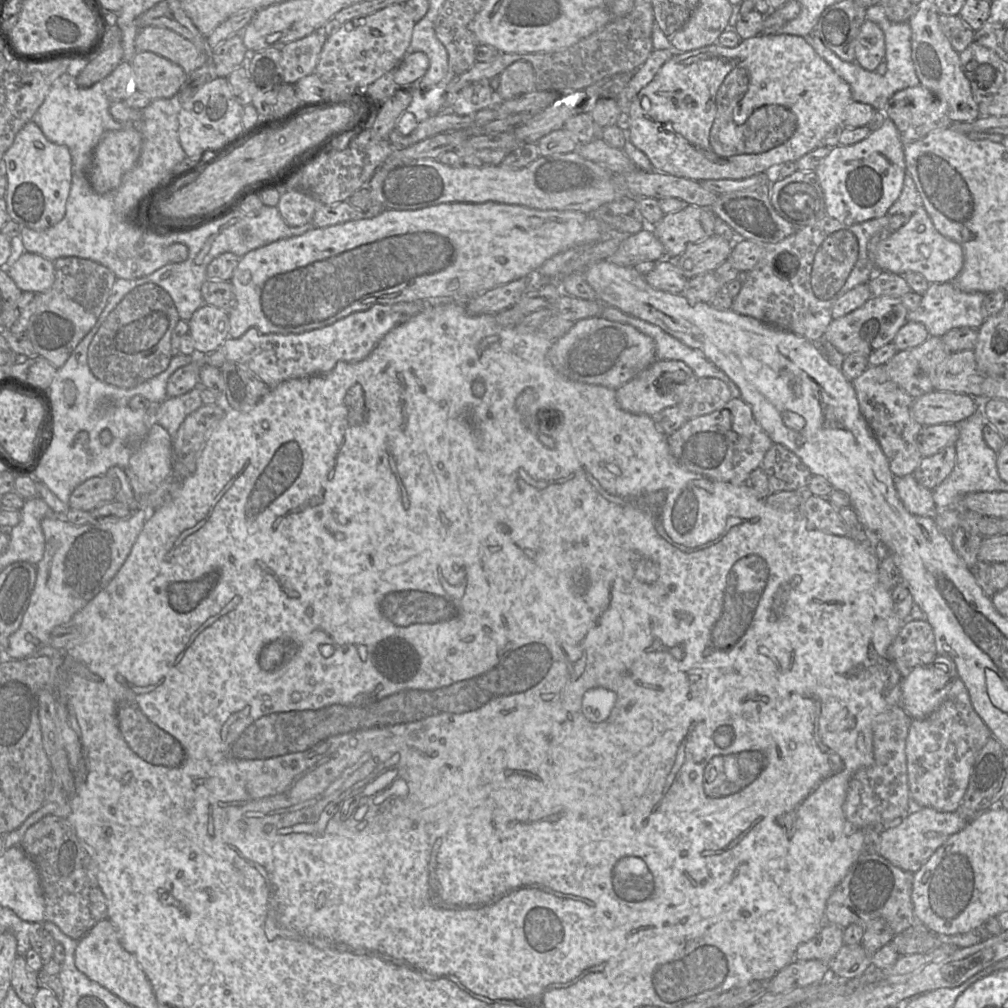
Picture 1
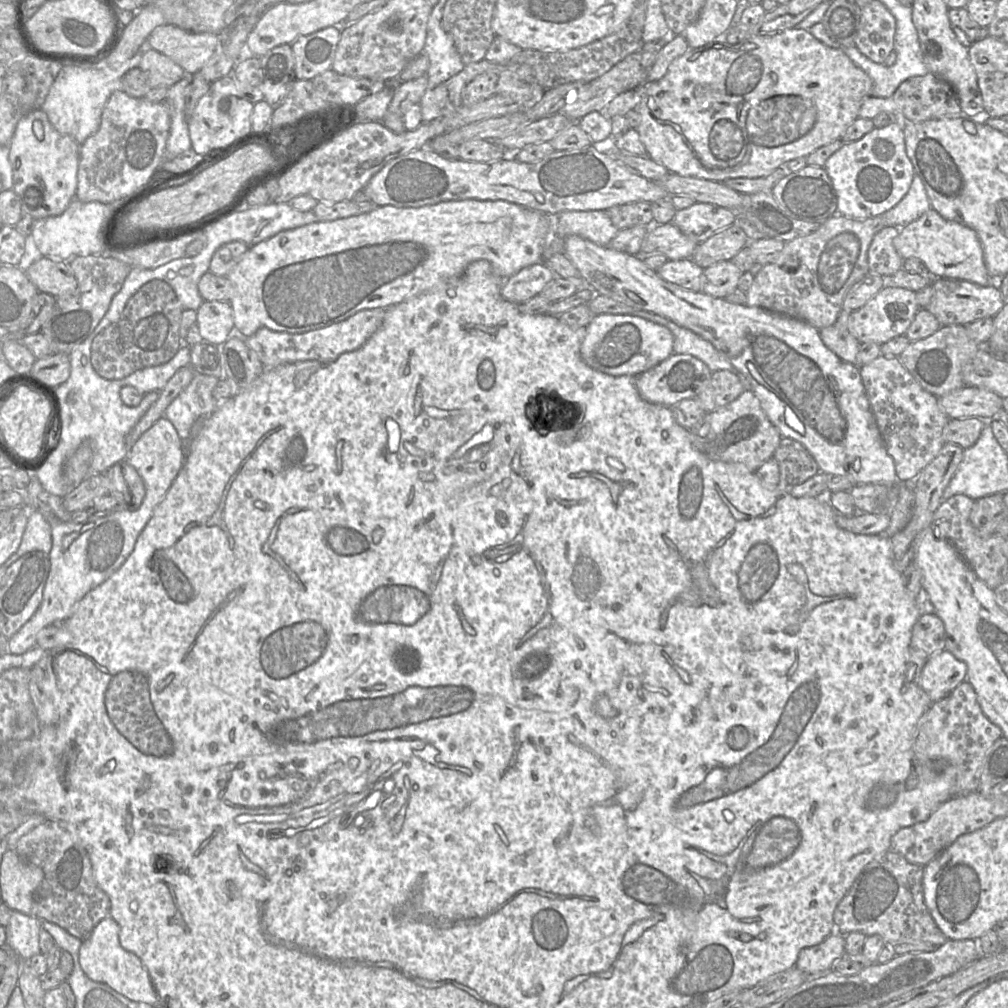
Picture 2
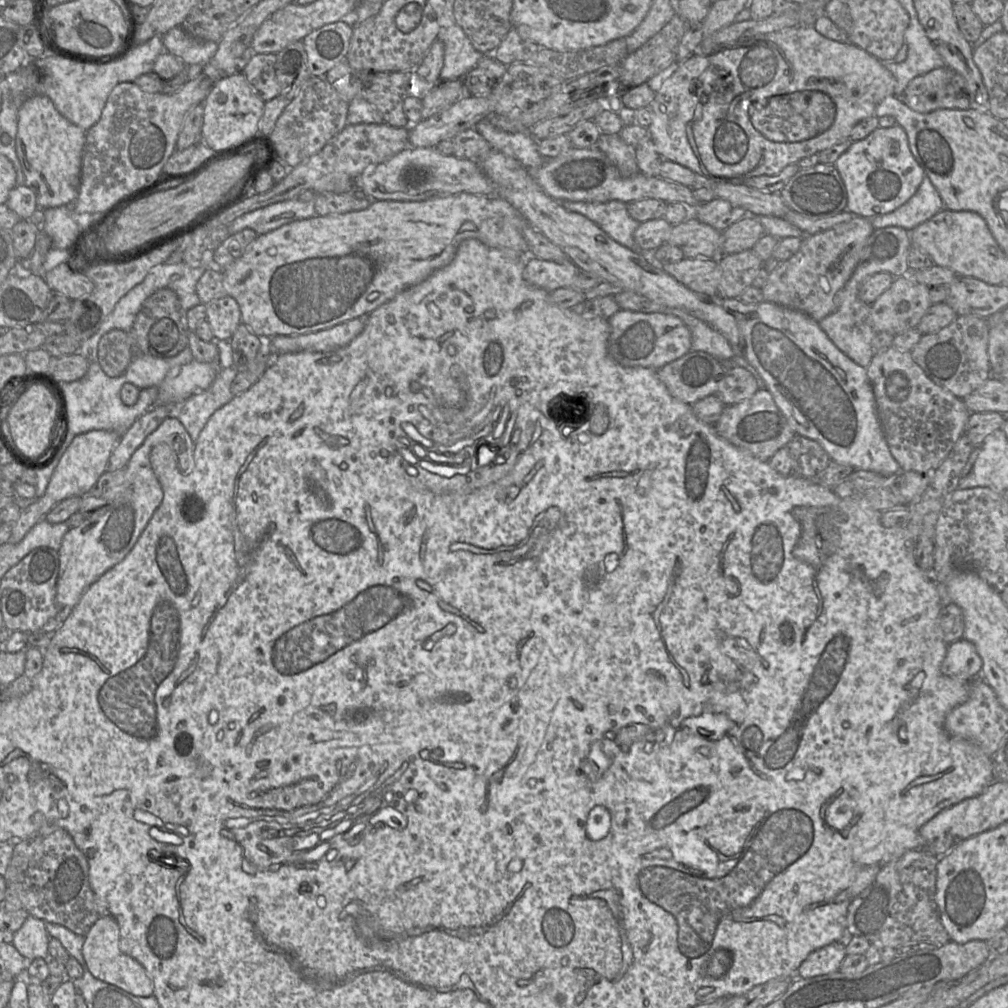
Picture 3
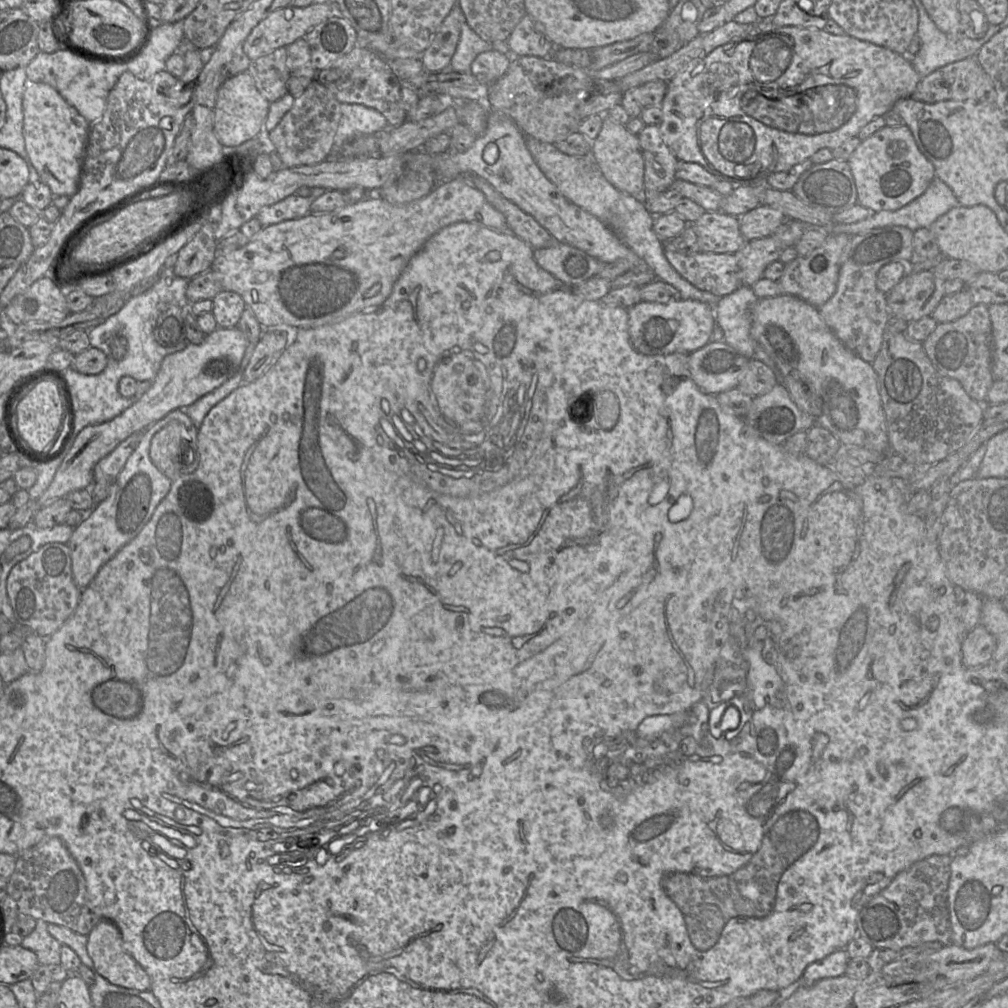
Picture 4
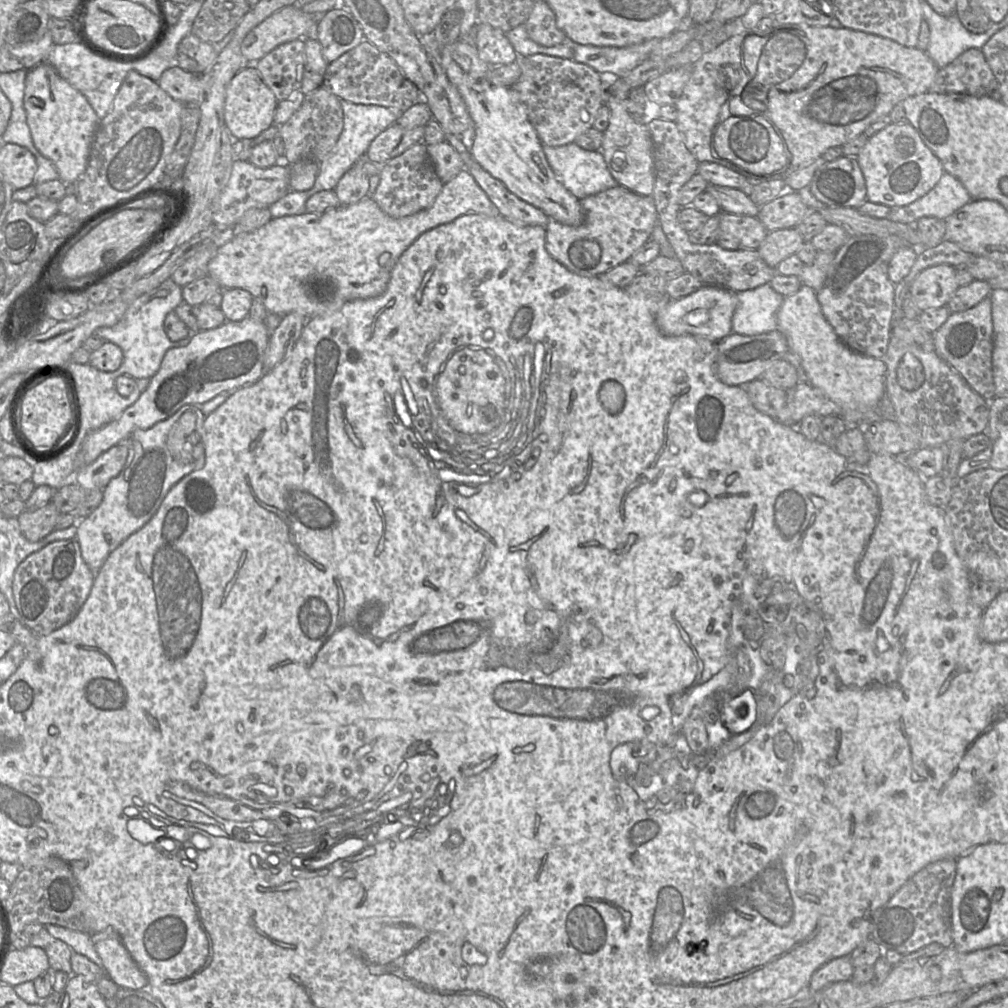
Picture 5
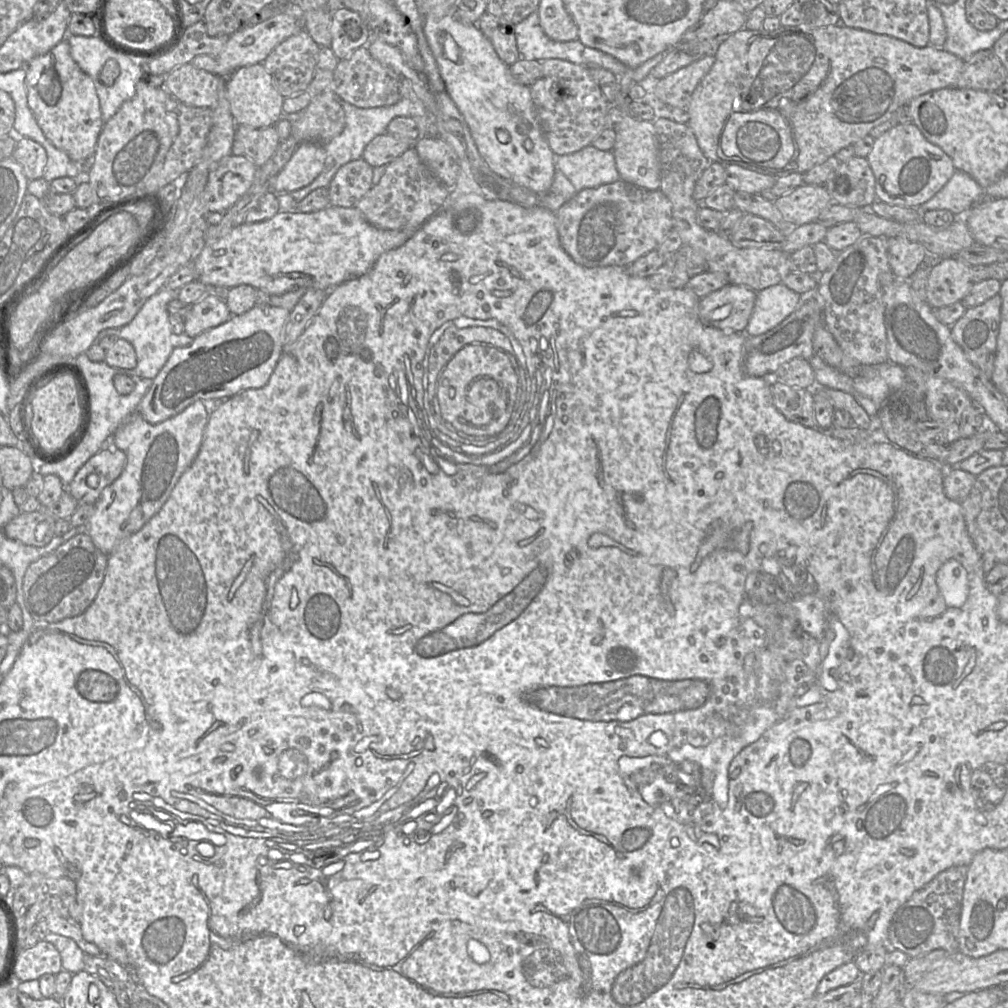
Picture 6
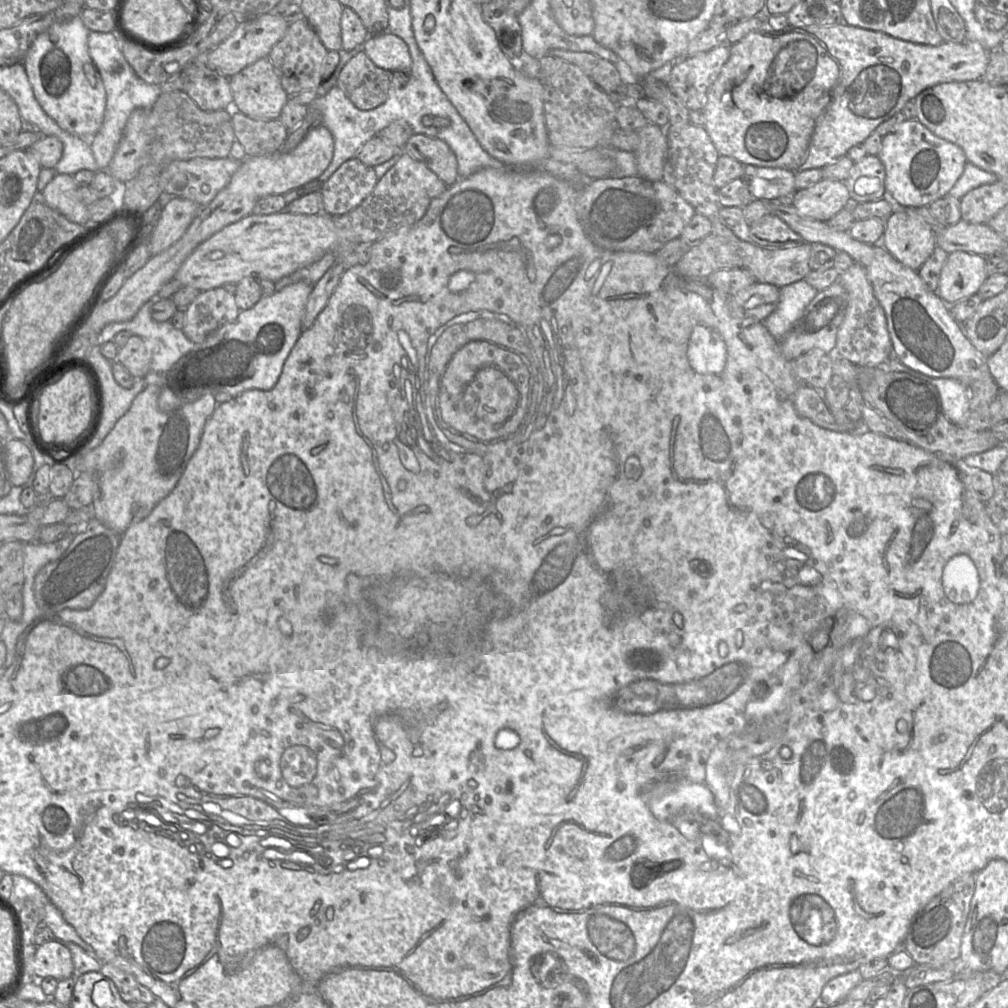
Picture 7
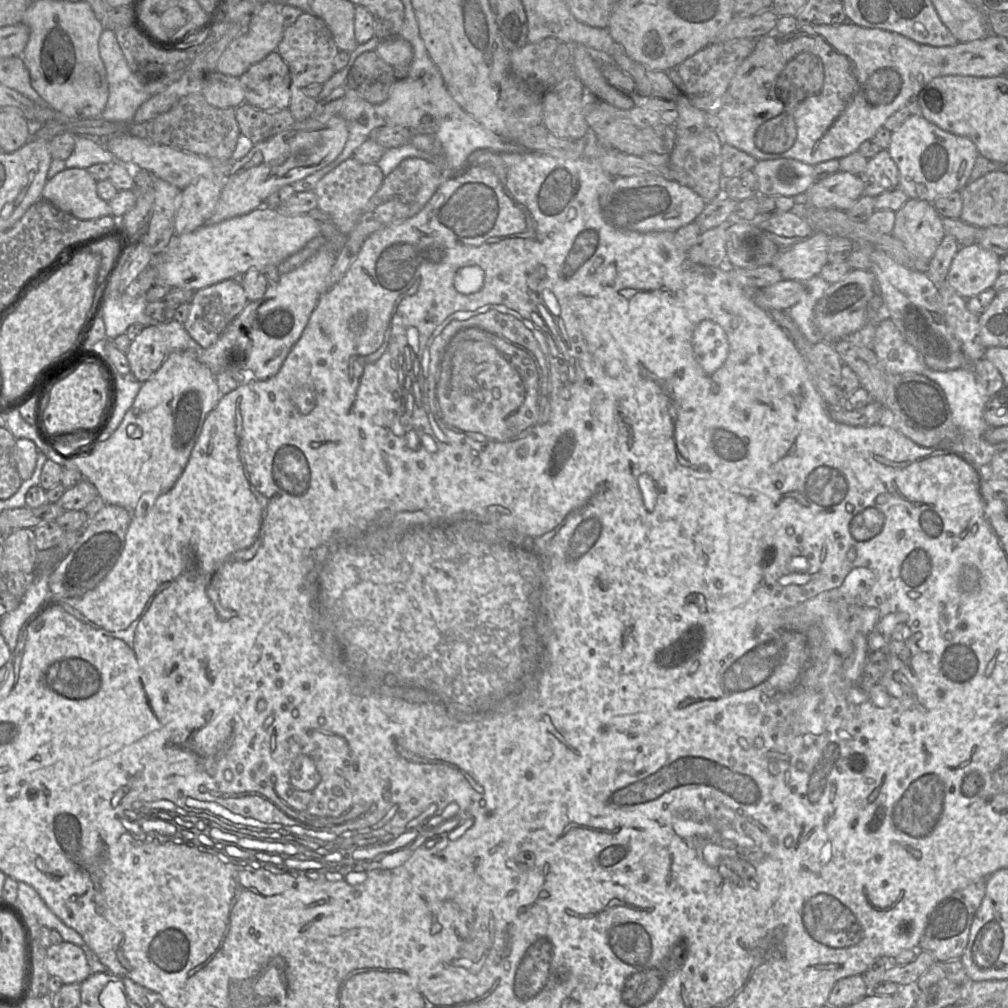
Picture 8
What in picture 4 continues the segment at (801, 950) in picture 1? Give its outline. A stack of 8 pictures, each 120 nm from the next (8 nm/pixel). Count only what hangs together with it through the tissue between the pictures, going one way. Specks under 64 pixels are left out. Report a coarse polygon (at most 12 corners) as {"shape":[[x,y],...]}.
{"shape":[[846,948],[809,964],[800,979],[810,986],[844,975]]}

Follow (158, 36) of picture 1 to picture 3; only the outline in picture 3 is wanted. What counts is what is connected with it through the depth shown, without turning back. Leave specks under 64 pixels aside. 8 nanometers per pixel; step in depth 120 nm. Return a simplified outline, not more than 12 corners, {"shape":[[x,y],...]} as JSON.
{"shape":[[181,26],[166,32],[164,50],[186,66],[206,65],[217,42],[198,40]]}

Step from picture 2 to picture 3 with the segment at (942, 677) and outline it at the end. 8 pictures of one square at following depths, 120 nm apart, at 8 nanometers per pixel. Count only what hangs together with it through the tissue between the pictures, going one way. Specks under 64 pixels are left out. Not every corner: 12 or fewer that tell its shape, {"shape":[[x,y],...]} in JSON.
{"shape":[[960,639],[948,645],[941,671],[973,680],[983,661],[975,645]]}

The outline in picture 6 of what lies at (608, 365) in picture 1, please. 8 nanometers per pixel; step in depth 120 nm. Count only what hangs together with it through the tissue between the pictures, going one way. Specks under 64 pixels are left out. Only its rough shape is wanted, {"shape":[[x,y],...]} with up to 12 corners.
{"shape":[[727,285],[698,303],[699,320],[744,332],[757,292]]}

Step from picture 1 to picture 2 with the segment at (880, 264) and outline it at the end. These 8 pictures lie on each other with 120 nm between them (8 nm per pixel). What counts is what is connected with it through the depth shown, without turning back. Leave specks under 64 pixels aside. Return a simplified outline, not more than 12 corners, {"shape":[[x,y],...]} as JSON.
{"shape":[[932,208],[893,246],[935,278],[995,283],[976,232]]}

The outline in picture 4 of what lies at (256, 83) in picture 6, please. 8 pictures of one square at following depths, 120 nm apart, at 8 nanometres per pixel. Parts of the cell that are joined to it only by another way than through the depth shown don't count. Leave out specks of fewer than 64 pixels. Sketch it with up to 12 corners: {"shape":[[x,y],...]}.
{"shape":[[252,76],[220,87],[214,133],[225,148],[259,136],[270,103]]}

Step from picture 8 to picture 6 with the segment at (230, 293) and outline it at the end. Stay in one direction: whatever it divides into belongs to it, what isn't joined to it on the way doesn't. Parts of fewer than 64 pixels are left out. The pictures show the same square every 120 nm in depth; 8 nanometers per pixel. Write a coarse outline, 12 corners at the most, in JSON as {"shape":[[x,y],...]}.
{"shape":[[212,292],[191,305],[185,334],[195,338],[232,316]]}

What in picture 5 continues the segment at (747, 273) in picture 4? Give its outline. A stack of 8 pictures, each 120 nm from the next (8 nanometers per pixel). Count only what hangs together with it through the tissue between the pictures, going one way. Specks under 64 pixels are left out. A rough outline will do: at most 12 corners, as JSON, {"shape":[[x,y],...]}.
{"shape":[[795,228],[768,232],[757,249],[772,268],[799,250]]}

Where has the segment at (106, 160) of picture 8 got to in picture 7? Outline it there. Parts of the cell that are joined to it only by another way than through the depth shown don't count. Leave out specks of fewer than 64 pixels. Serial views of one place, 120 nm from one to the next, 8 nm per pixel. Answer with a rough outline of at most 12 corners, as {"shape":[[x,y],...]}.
{"shape":[[65,130],[57,174],[100,170],[90,142]]}

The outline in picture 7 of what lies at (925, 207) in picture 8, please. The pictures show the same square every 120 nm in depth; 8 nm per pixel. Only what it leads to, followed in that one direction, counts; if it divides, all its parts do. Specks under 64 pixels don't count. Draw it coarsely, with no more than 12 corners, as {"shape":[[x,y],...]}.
{"shape":[[908,207],[885,219],[880,244],[918,270],[936,247],[936,233]]}

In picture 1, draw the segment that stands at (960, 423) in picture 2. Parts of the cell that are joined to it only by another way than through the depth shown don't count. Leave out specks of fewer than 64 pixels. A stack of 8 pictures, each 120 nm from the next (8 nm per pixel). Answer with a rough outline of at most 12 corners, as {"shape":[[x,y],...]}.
{"shape":[[957,424],[923,426],[917,443],[923,457],[955,445]]}

